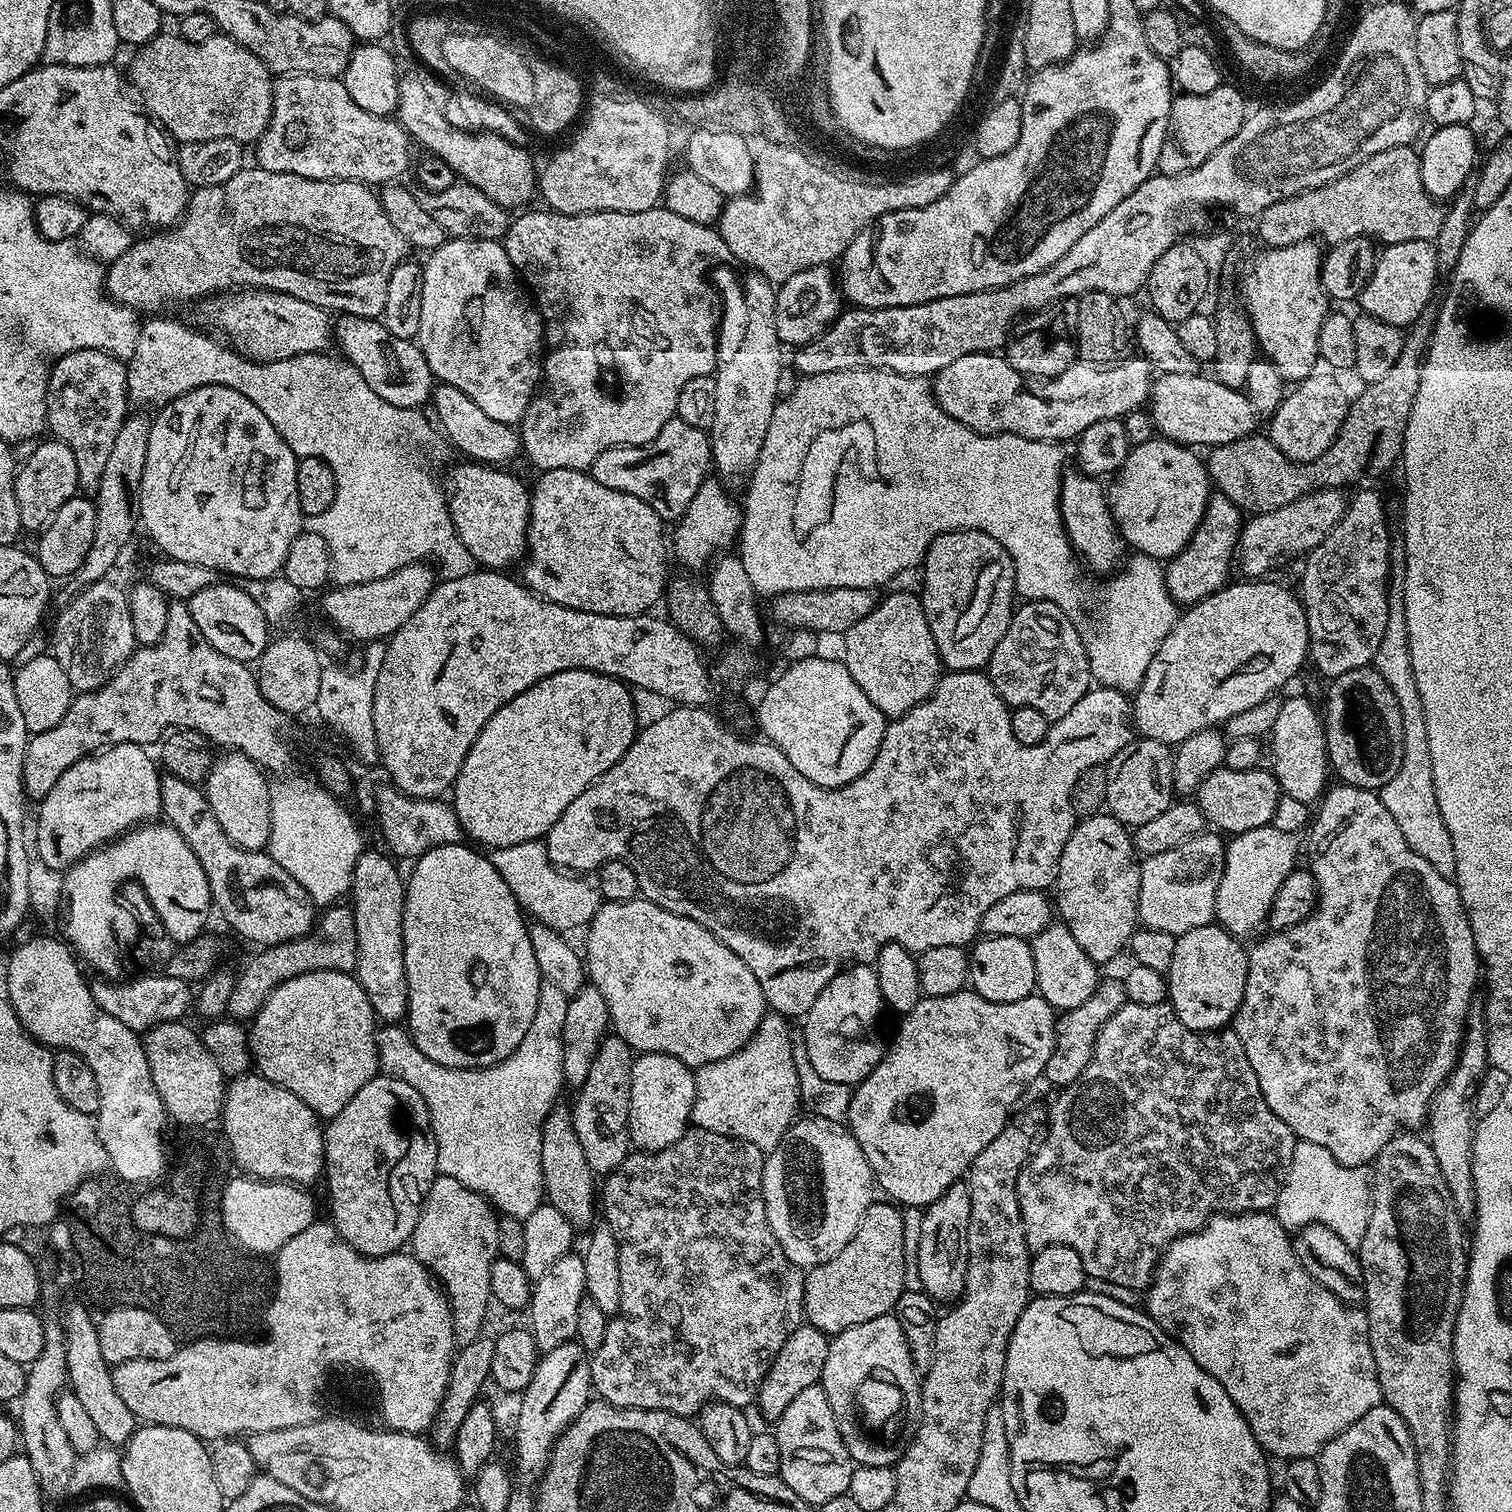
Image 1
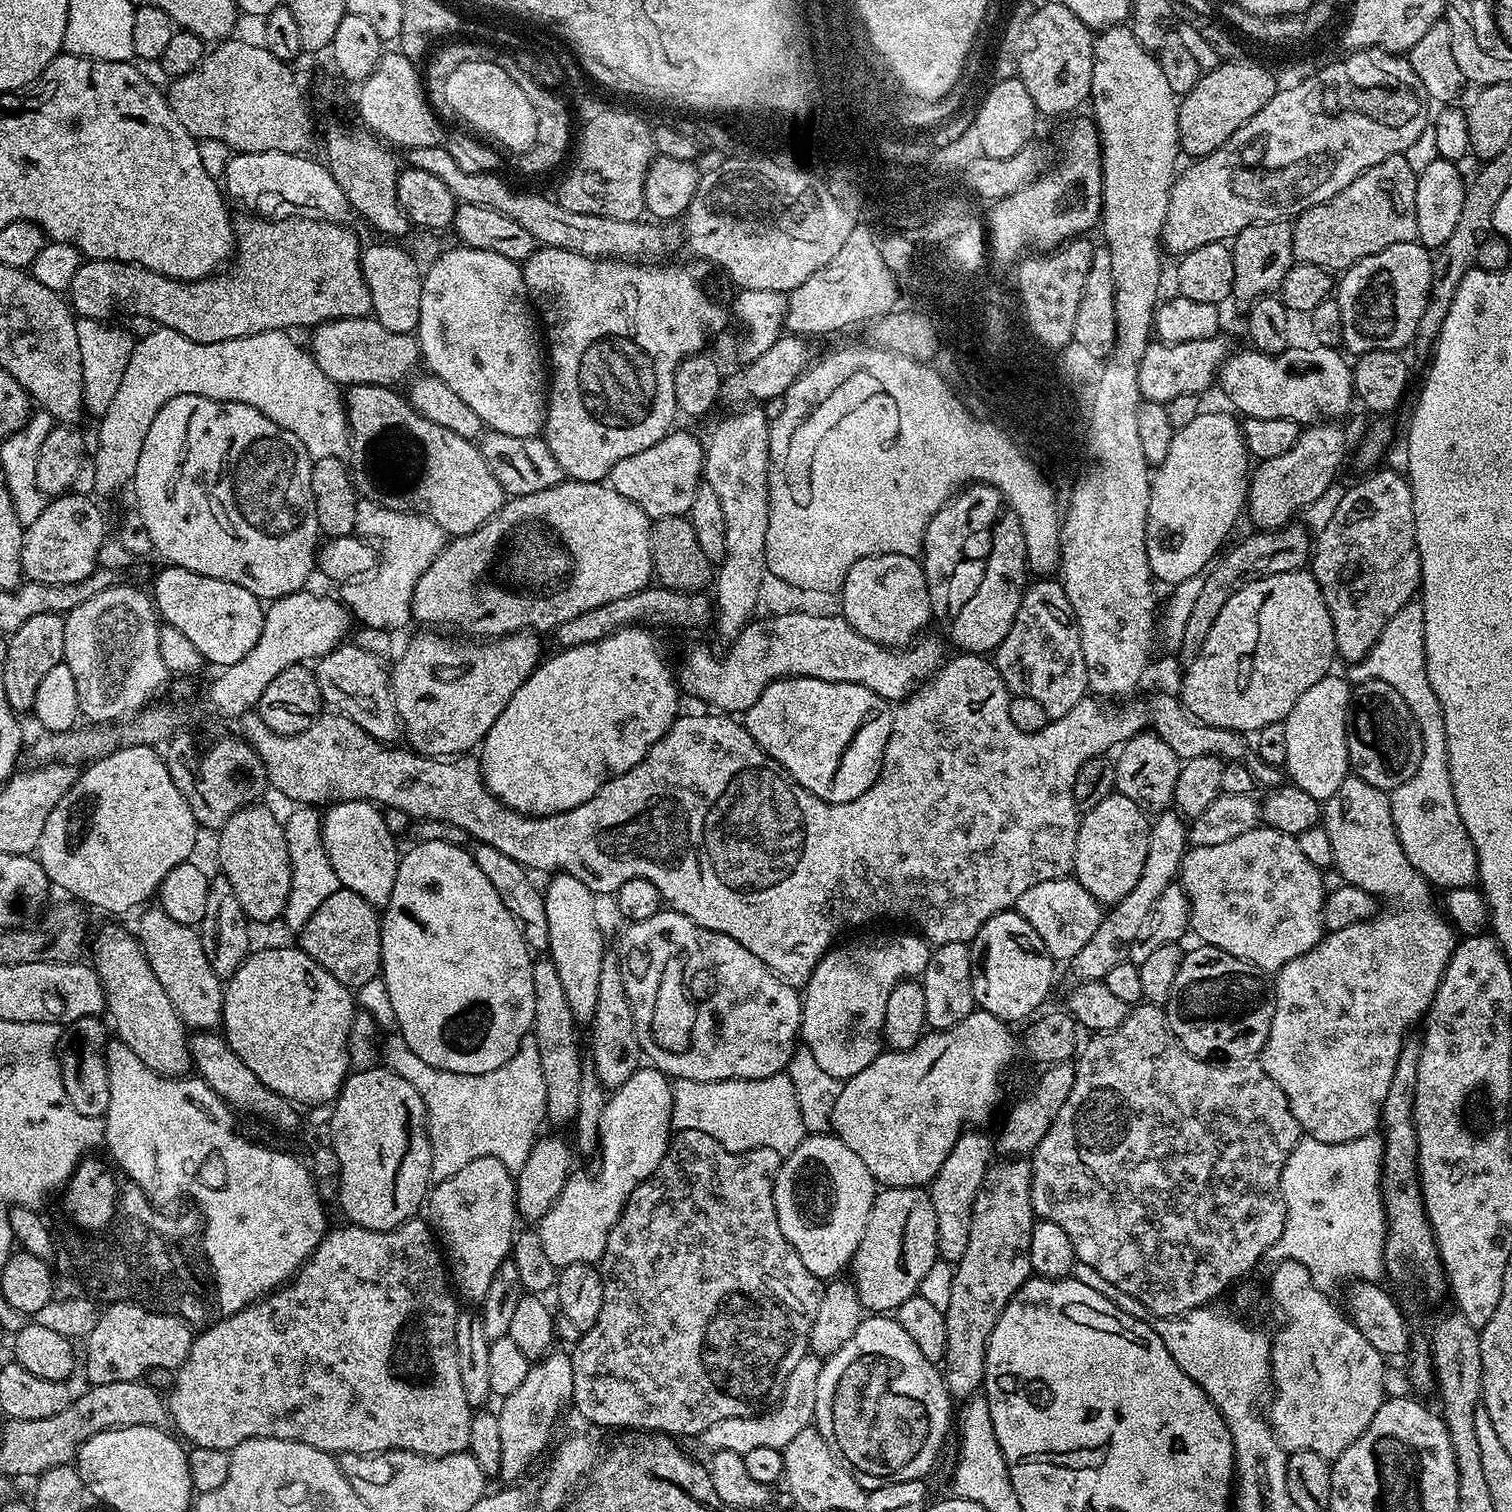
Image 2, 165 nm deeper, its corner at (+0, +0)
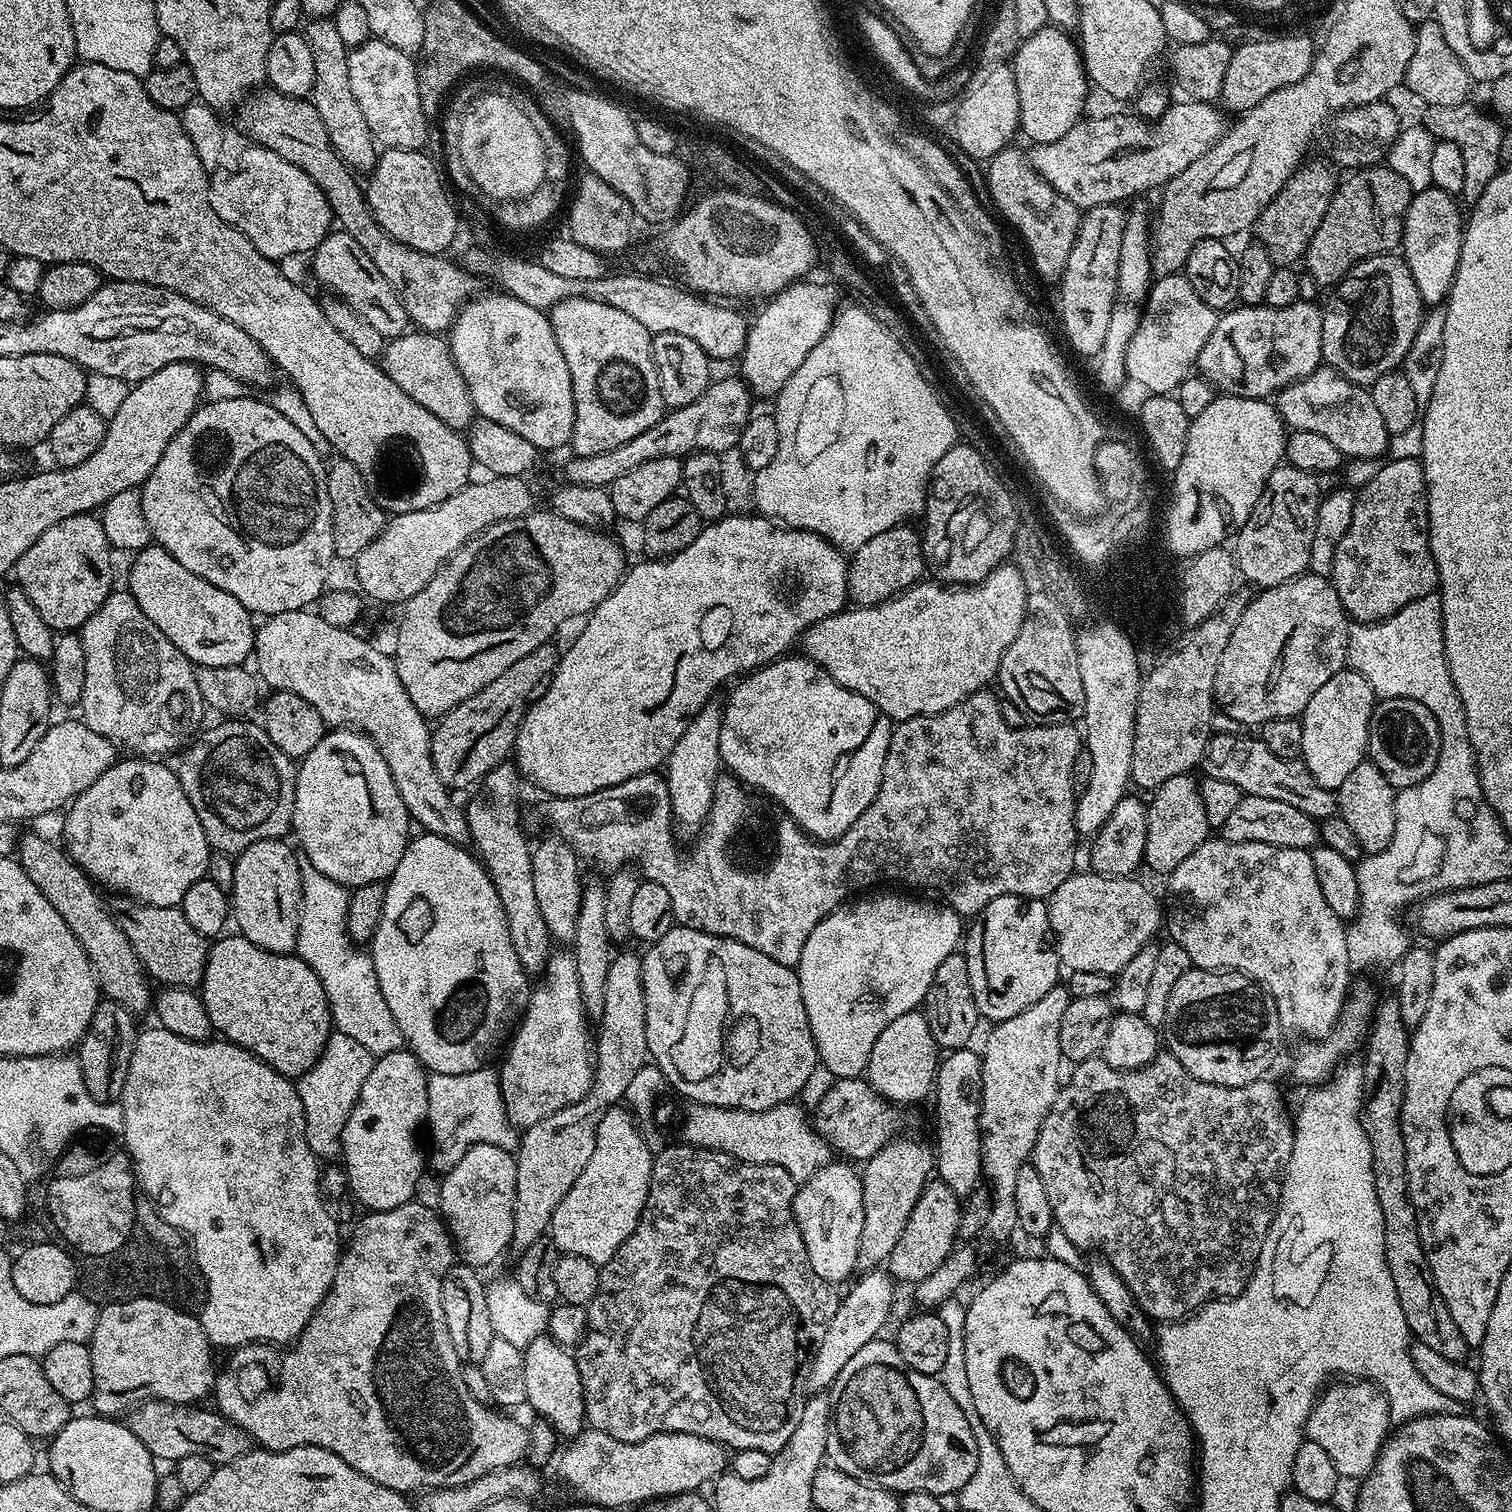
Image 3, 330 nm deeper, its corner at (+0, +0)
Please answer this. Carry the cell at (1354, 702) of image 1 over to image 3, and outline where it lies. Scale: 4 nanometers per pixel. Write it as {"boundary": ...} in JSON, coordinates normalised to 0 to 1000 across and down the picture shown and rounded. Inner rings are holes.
{"boundary":[[[919,460],[913,462],[908,468],[903,500],[909,507],[911,507],[911,509],[914,509],[917,517],[919,517],[921,521],[932,521],[946,515],[952,498],[952,481],[948,472],[946,472],[946,470],[940,467],[940,464]]]}

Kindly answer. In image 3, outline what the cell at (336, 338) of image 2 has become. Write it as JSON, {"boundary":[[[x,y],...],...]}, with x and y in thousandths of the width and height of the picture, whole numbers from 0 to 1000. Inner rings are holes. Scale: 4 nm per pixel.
{"boundary":[[[277,218],[268,219],[267,222],[259,223],[254,228],[254,232],[250,240],[254,247],[261,253],[265,258],[269,258],[276,269],[282,269],[287,276],[292,276],[295,282],[302,284],[308,284],[312,281],[315,274],[311,263],[311,258],[303,245],[299,236],[296,224],[287,220]]]}

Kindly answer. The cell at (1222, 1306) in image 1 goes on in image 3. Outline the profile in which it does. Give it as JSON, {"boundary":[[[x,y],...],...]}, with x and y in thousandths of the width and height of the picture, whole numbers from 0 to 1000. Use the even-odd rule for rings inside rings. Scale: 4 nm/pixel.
{"boundary":[[[903,913],[879,915],[868,931],[862,946],[864,952],[872,954],[877,959],[887,978],[899,979],[910,968],[913,957],[919,949],[918,926],[909,915]]]}

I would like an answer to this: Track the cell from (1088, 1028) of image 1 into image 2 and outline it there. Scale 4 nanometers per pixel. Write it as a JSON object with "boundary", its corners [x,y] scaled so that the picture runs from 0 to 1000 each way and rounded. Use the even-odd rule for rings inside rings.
{"boundary":[[[711,703],[694,704],[688,709],[690,710],[683,716],[683,720],[667,734],[667,739],[664,741],[664,749],[658,749],[657,759],[662,765],[677,766],[685,763],[689,753],[692,753],[692,747],[694,747],[697,739],[700,739],[702,729],[705,729],[705,726],[708,726],[708,721],[710,721]]]}

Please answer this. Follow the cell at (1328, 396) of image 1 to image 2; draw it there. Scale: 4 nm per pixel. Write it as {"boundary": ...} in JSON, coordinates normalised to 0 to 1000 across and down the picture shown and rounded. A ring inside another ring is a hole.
{"boundary":[[[876,279],[863,282],[858,292],[856,292],[851,300],[833,305],[827,310],[824,341],[831,346],[831,350],[841,351],[855,346],[856,339],[875,329],[876,325],[883,319],[884,312],[889,304],[889,286],[886,282],[884,279]]]}

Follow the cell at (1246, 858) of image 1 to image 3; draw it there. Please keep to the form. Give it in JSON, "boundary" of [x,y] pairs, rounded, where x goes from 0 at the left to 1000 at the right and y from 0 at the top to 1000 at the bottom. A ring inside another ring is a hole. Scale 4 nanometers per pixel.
{"boundary":[[[800,554],[797,556],[782,573],[777,574],[772,580],[772,582],[772,598],[771,595],[771,616],[774,618],[774,624],[782,626],[784,631],[787,631],[787,636],[792,640],[801,640],[802,642],[812,642],[821,643],[822,646],[826,646],[830,648],[837,656],[839,656],[845,665],[845,673],[847,674],[847,682],[852,683],[856,687],[863,688],[872,688],[879,685],[889,669],[889,662],[892,661],[893,650],[893,641],[892,640],[892,632],[890,631],[890,613],[890,609],[880,602],[877,597],[877,593],[872,586],[872,580],[869,579],[869,570],[868,564],[864,561],[851,561],[851,560],[843,560],[840,557],[813,557],[809,554]]]}

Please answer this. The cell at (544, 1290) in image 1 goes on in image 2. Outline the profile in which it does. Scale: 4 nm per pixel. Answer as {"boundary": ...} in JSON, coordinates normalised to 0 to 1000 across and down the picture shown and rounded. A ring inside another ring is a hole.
{"boundary":[[[363,894],[359,899],[356,899],[350,904],[345,917],[340,922],[330,927],[328,934],[329,946],[332,948],[332,967],[330,978],[333,980],[341,980],[341,978],[351,970],[354,962],[365,952],[365,946],[368,944],[368,938],[373,931],[376,931],[380,919],[380,906],[378,897],[375,894]]]}

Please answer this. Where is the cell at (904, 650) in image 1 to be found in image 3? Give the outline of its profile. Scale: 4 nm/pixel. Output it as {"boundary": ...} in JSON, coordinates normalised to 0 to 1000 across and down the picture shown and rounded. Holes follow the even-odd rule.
{"boundary":[[[600,346],[583,351],[579,356],[575,356],[570,362],[563,366],[561,374],[561,393],[563,399],[566,401],[583,399],[591,396],[600,389],[609,386],[612,380],[611,360],[608,351],[606,352]]]}

